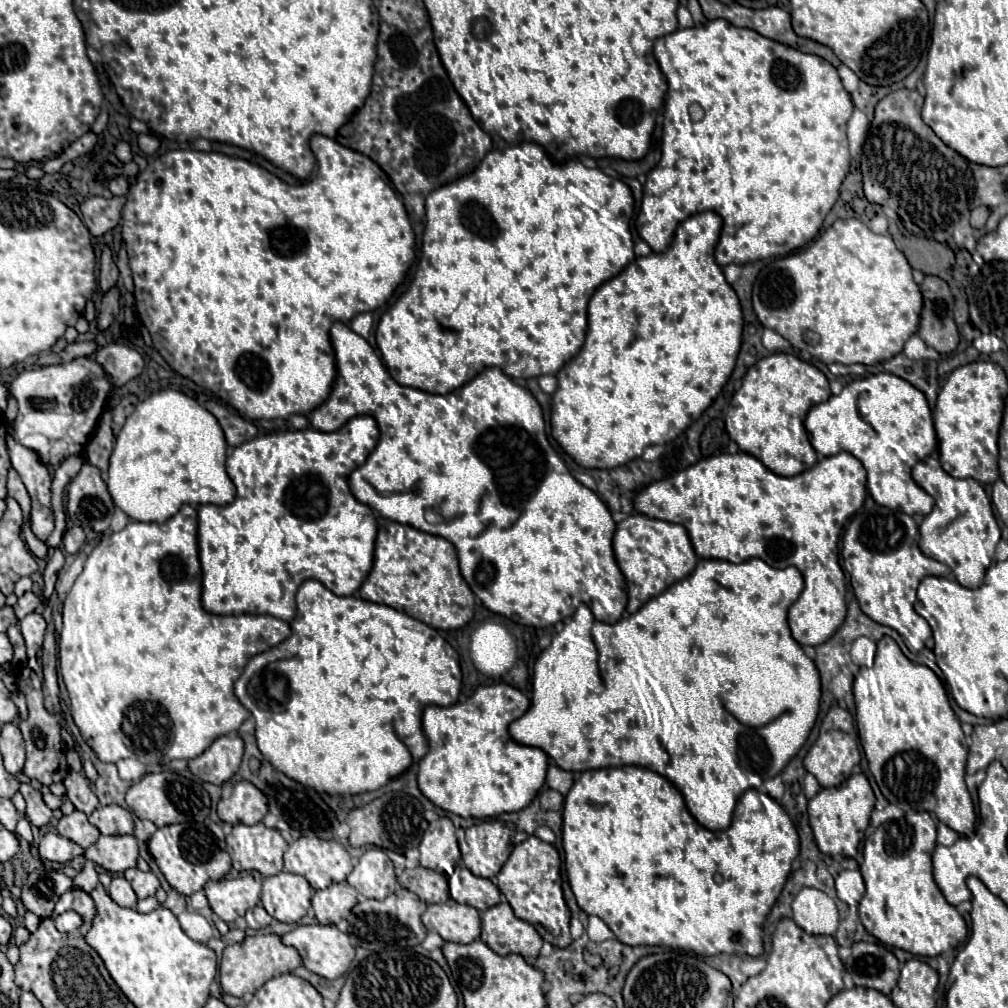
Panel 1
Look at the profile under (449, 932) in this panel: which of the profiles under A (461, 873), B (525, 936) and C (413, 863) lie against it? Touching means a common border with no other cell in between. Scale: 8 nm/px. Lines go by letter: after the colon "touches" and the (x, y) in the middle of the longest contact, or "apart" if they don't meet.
A: touches (466, 904)
B: touches (480, 925)
C: touches (439, 903)

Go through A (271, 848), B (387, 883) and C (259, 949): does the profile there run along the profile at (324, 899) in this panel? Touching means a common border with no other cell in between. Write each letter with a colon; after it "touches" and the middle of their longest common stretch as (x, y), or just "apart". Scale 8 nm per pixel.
A: apart
B: touches (352, 886)
C: apart

